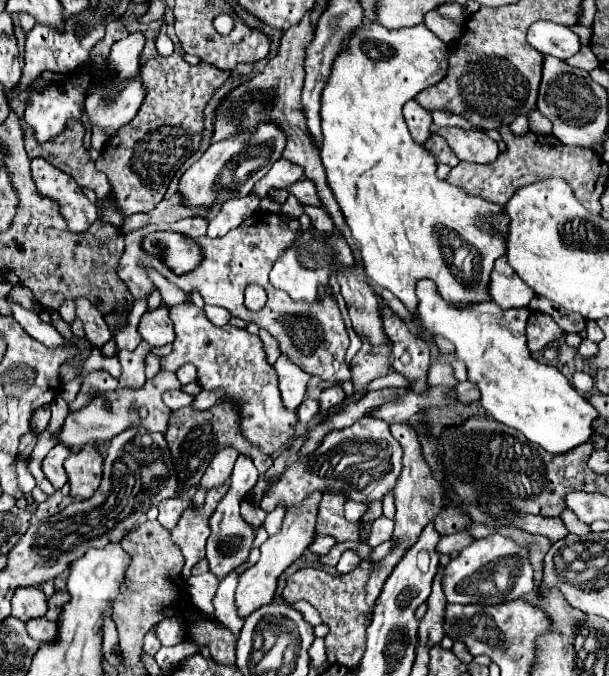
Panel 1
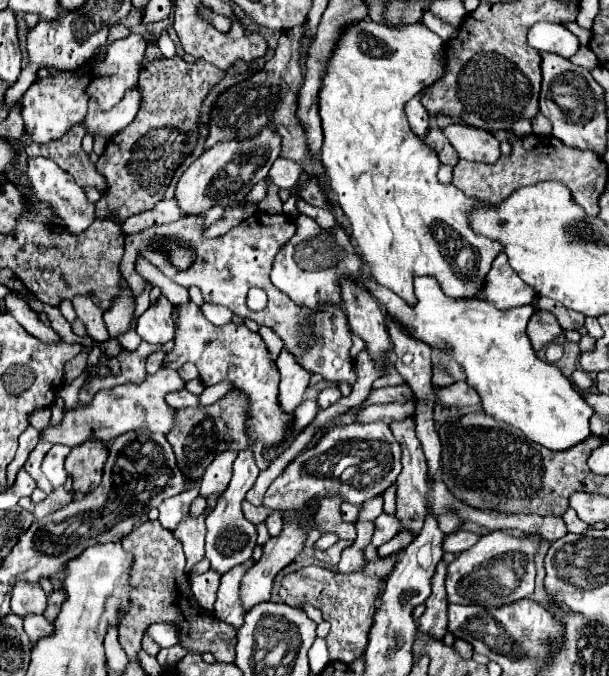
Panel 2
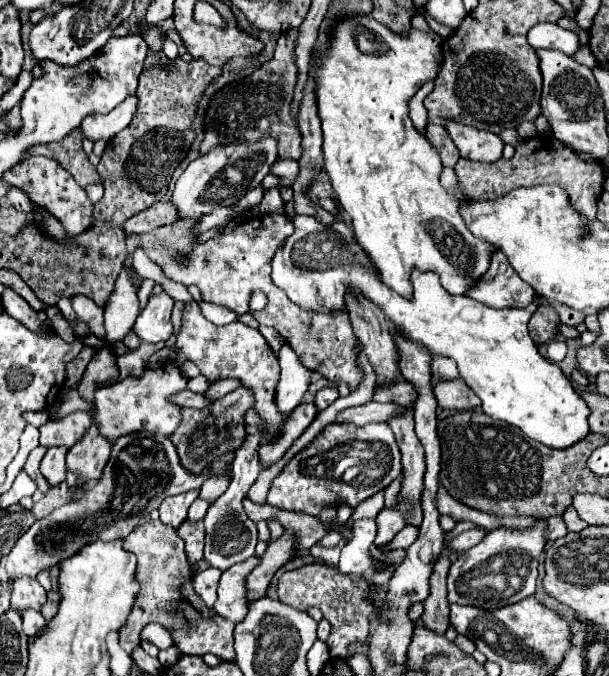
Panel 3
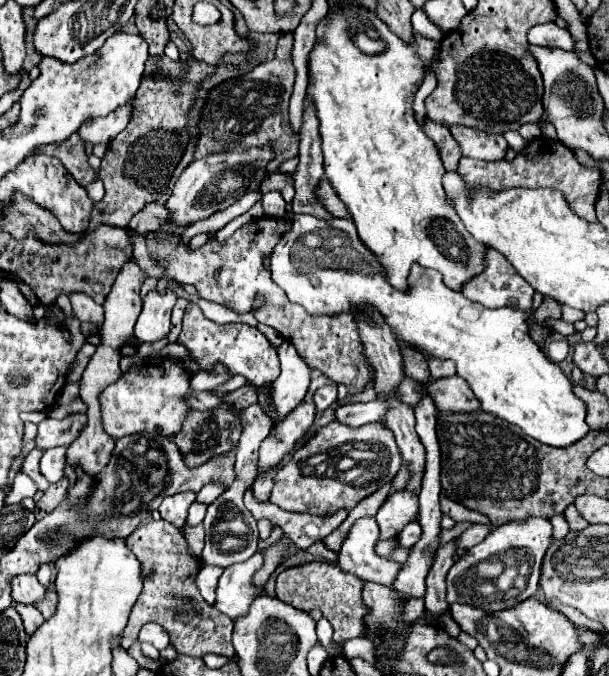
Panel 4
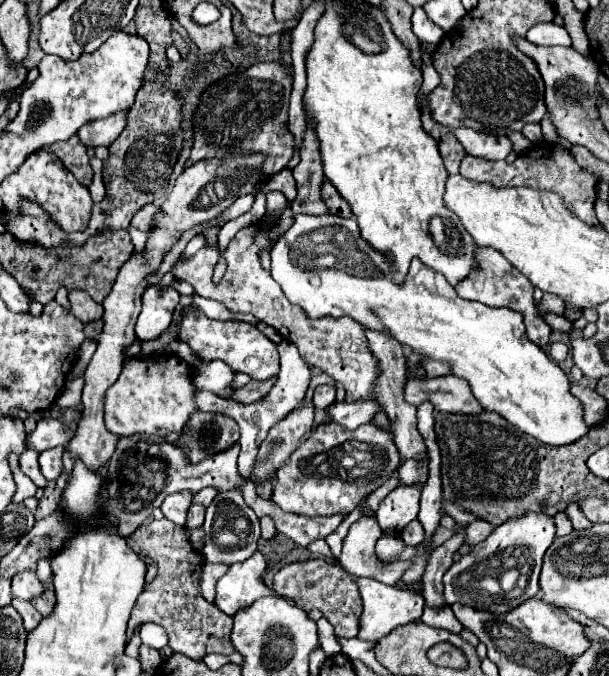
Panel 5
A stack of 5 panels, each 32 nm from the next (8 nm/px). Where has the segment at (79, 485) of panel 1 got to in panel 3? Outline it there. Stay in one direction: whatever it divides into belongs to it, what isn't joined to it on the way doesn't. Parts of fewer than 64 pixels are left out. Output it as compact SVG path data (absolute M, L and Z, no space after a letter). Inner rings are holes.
M96 422L86 430L86 434L68 450L66 468L76 474L76 484L86 484L98 480L104 466L108 464L112 452L112 442L100 434Z

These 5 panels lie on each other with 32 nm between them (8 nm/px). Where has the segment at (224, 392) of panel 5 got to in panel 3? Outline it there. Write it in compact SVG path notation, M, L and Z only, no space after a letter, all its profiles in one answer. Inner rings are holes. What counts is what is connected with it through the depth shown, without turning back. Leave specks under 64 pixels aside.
M202 374L196 376L196 378L190 378L188 380L188 388L194 390L194 392L206 392L214 382L210 382L210 378L204 378Z

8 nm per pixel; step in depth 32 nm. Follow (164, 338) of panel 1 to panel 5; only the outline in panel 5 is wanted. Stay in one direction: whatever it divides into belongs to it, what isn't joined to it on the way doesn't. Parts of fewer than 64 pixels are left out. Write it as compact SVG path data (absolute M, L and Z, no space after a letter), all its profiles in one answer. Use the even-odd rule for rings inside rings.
M148 286L142 294L142 312L138 316L136 336L140 340L158 338L170 326L178 300L180 294L170 286Z

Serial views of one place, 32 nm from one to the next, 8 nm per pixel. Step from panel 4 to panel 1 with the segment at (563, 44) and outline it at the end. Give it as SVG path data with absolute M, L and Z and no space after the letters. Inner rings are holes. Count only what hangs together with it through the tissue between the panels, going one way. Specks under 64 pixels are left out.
M536 22L528 28L528 44L542 54L552 54L568 60L580 50L578 36L568 28L554 22Z

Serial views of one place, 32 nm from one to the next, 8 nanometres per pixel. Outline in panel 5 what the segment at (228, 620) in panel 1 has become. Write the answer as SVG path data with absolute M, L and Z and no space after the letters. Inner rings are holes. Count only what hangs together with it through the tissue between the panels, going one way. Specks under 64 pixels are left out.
M256 550L248 560L232 564L230 570L218 580L214 604L228 616L234 616L240 608L250 606L262 596L278 596L276 590L268 588L262 574L266 570L266 560Z

